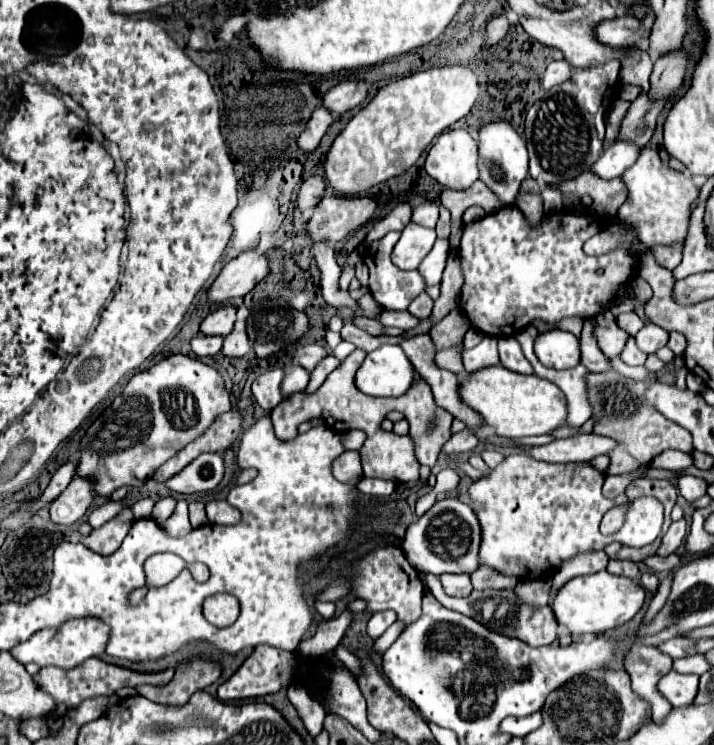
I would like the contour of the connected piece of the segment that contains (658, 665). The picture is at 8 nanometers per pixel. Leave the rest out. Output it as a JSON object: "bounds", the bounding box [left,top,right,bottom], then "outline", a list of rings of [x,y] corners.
{"bounds":[624,647,672,721],"outline":[[[634,647],[624,659],[624,667],[632,677],[634,693],[650,705],[652,719],[662,721],[672,705],[660,695],[658,681],[672,669],[672,659],[656,647]]]}

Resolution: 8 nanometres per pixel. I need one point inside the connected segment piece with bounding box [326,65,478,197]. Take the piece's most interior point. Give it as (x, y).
(387, 136)

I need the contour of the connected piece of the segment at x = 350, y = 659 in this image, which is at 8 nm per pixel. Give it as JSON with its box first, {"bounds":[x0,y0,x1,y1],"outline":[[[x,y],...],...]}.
{"bounds":[334,644,362,675],"outline":[[[339,644],[334,650],[336,657],[355,675],[362,673],[359,658],[351,653],[342,644]]]}

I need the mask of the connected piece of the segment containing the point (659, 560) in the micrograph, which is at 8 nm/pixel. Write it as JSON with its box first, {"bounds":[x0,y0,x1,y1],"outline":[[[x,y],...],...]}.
{"bounds":[644,553,680,573],"outline":[[[674,553],[668,555],[668,557],[654,555],[654,557],[644,561],[644,565],[648,565],[654,573],[670,573],[670,571],[674,571],[678,567],[678,563],[680,563],[680,557],[674,555]]]}

